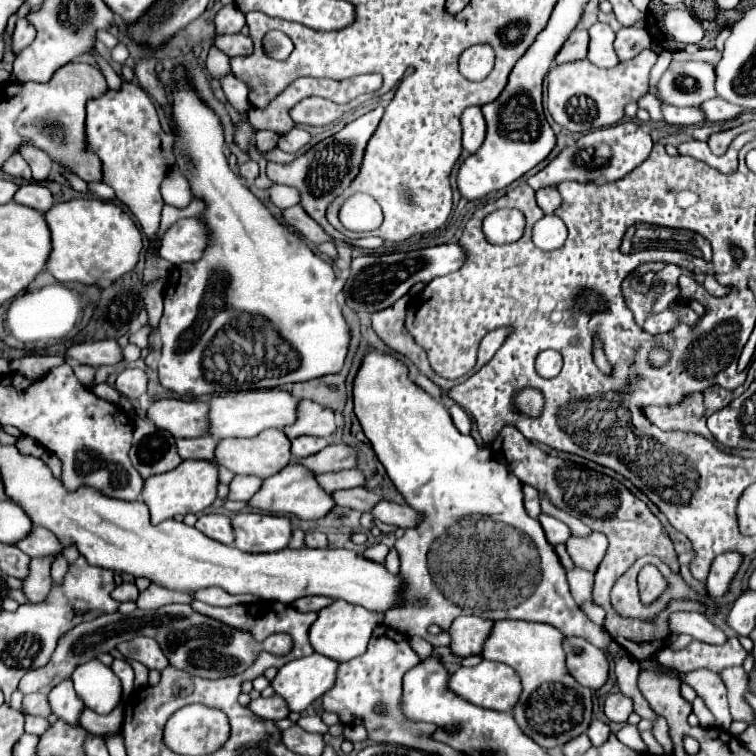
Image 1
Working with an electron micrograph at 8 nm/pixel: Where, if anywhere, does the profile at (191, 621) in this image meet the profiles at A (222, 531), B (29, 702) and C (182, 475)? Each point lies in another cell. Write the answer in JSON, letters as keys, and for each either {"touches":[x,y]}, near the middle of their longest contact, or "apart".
{"A":"apart","B":{"touches":[36,693]},"C":"apart"}

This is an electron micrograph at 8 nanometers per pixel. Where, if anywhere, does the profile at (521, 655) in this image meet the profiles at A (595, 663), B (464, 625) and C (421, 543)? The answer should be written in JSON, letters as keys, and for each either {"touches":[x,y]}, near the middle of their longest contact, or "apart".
{"A":{"touches":[568,669]},"B":{"touches":[486,637]},"C":{"touches":[533,622]}}

